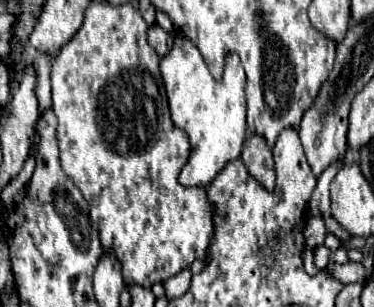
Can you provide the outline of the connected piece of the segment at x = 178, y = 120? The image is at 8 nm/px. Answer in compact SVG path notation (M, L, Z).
M175 37L171 53L161 59L161 77L167 91L171 119L187 133L191 143L191 155L179 173L179 183L183 187L207 189L229 161L239 159L245 143L245 71L241 61L231 53L225 63L223 79L215 81L199 49L189 39Z

